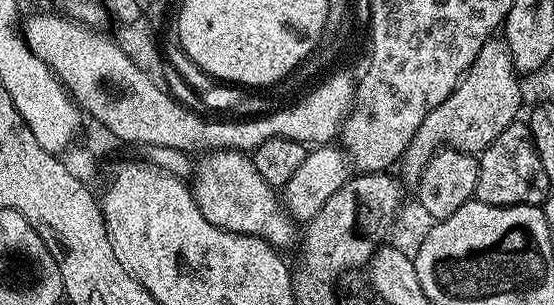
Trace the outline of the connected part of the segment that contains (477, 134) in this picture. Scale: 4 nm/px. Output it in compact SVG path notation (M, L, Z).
M499 36L488 37L450 96L441 100L441 104L433 107L425 120L421 120L421 126L403 152L402 181L408 187L418 187L419 177L423 175L427 161L444 147L466 154L482 155L483 149L493 144L493 140L497 140L497 136L501 136L501 132L505 132L505 128L512 126L520 117L519 105L523 102L523 90L519 87L519 81L521 78L506 41Z

